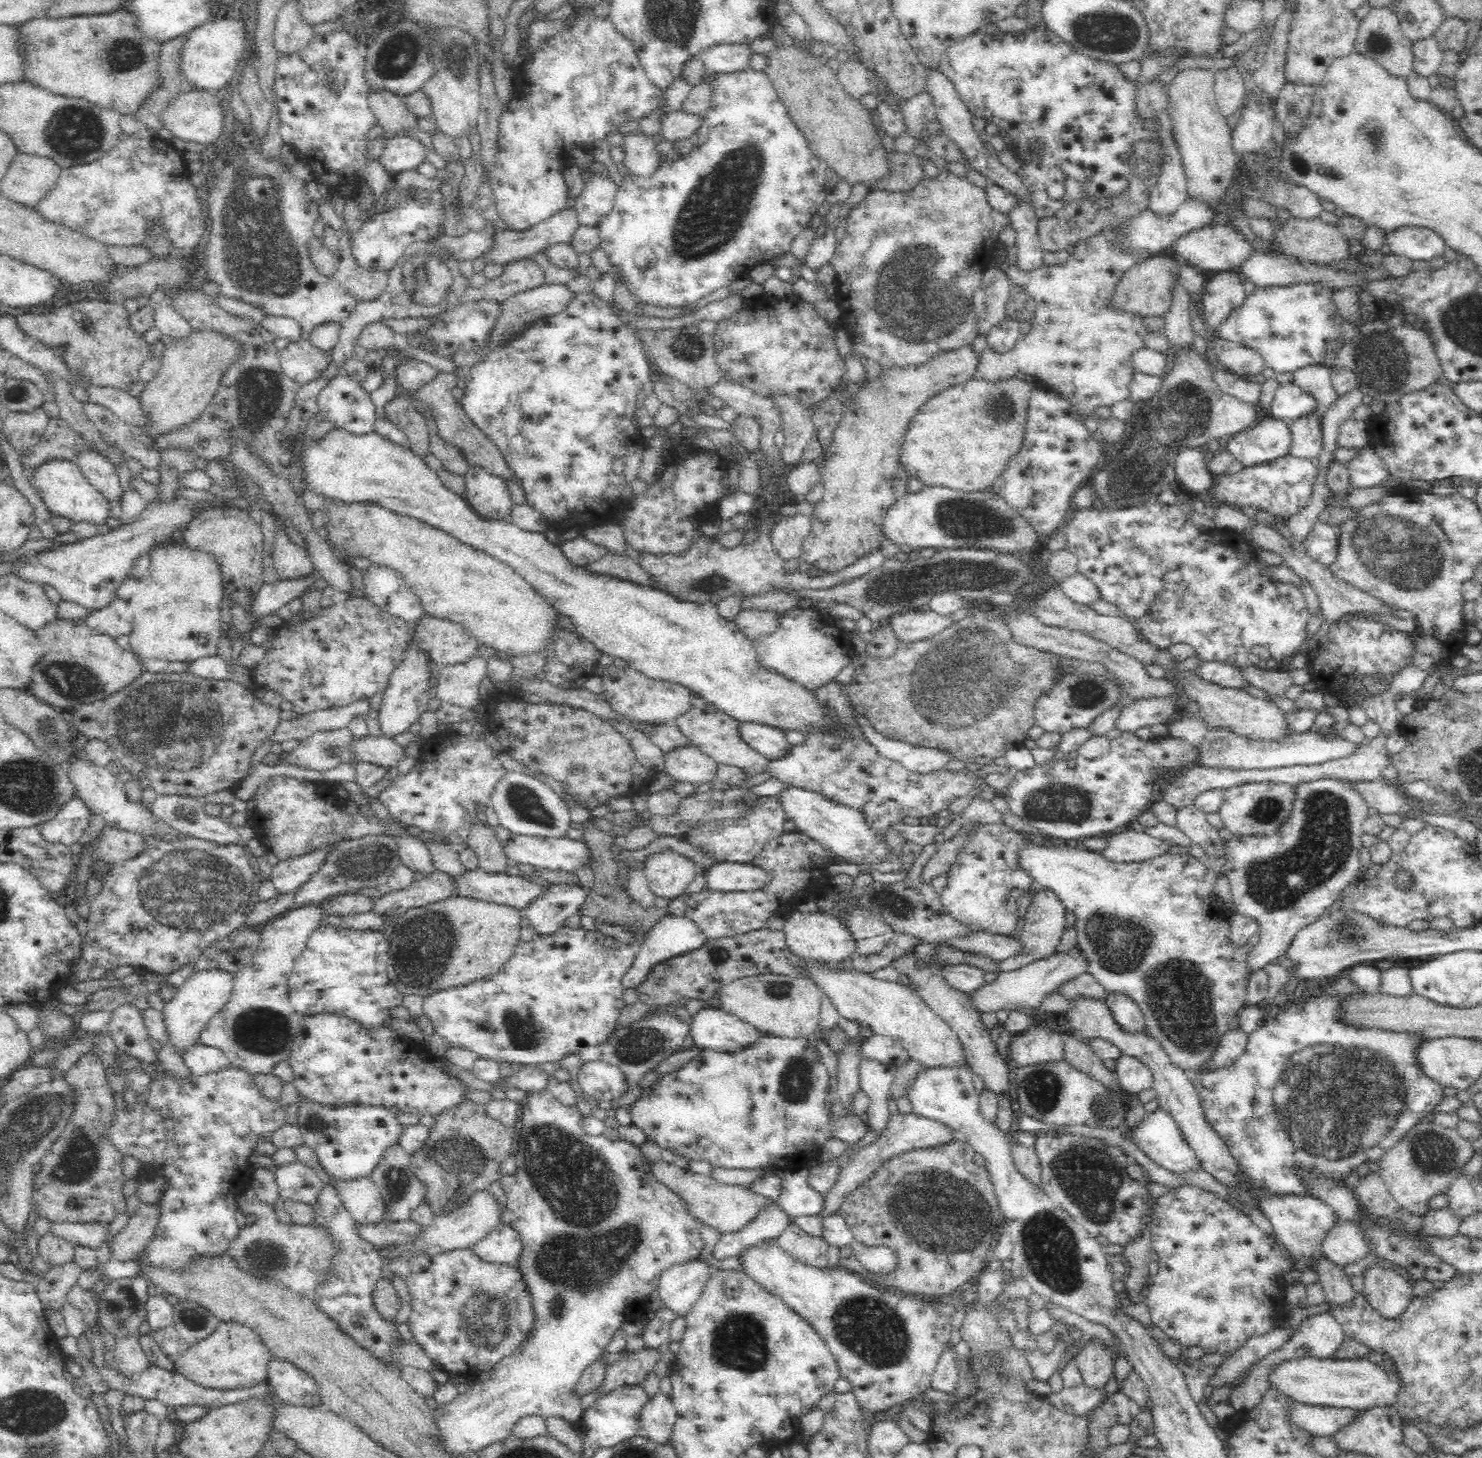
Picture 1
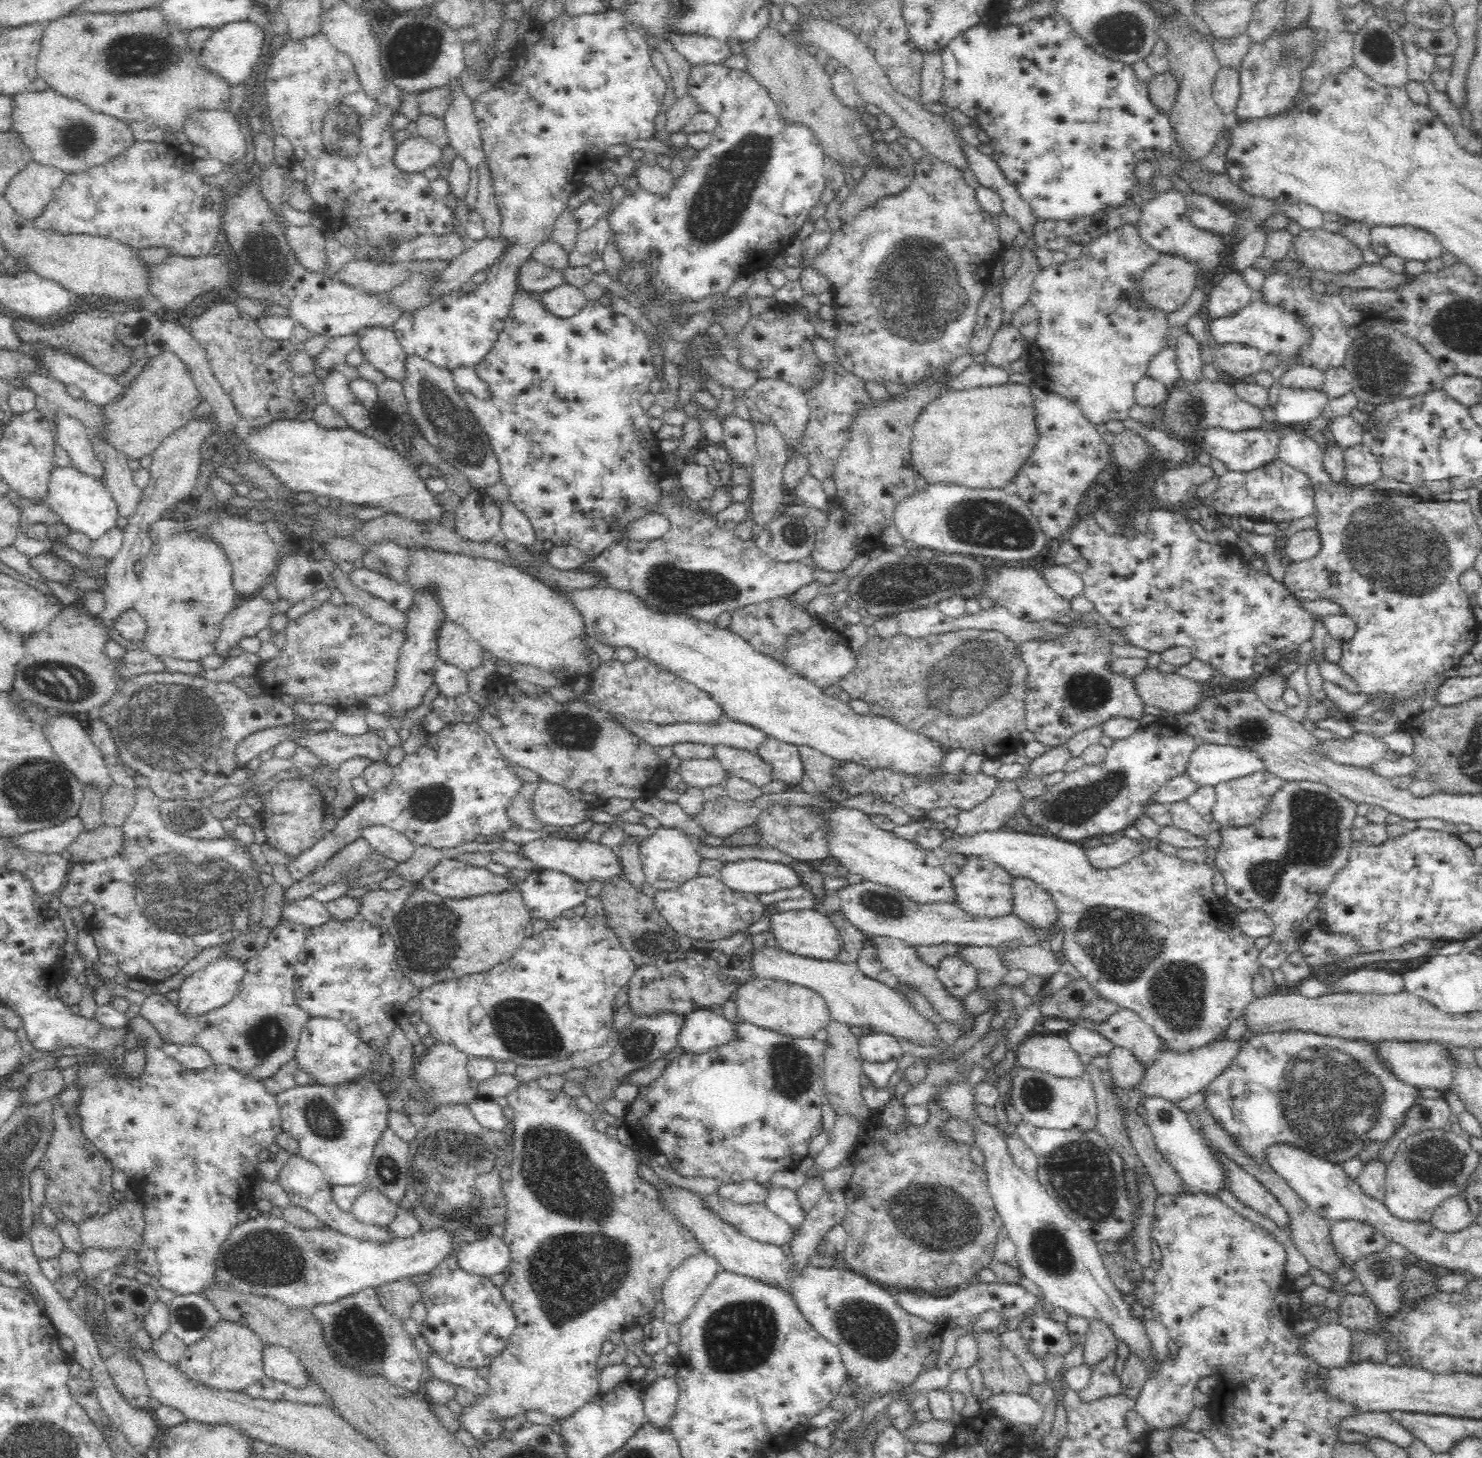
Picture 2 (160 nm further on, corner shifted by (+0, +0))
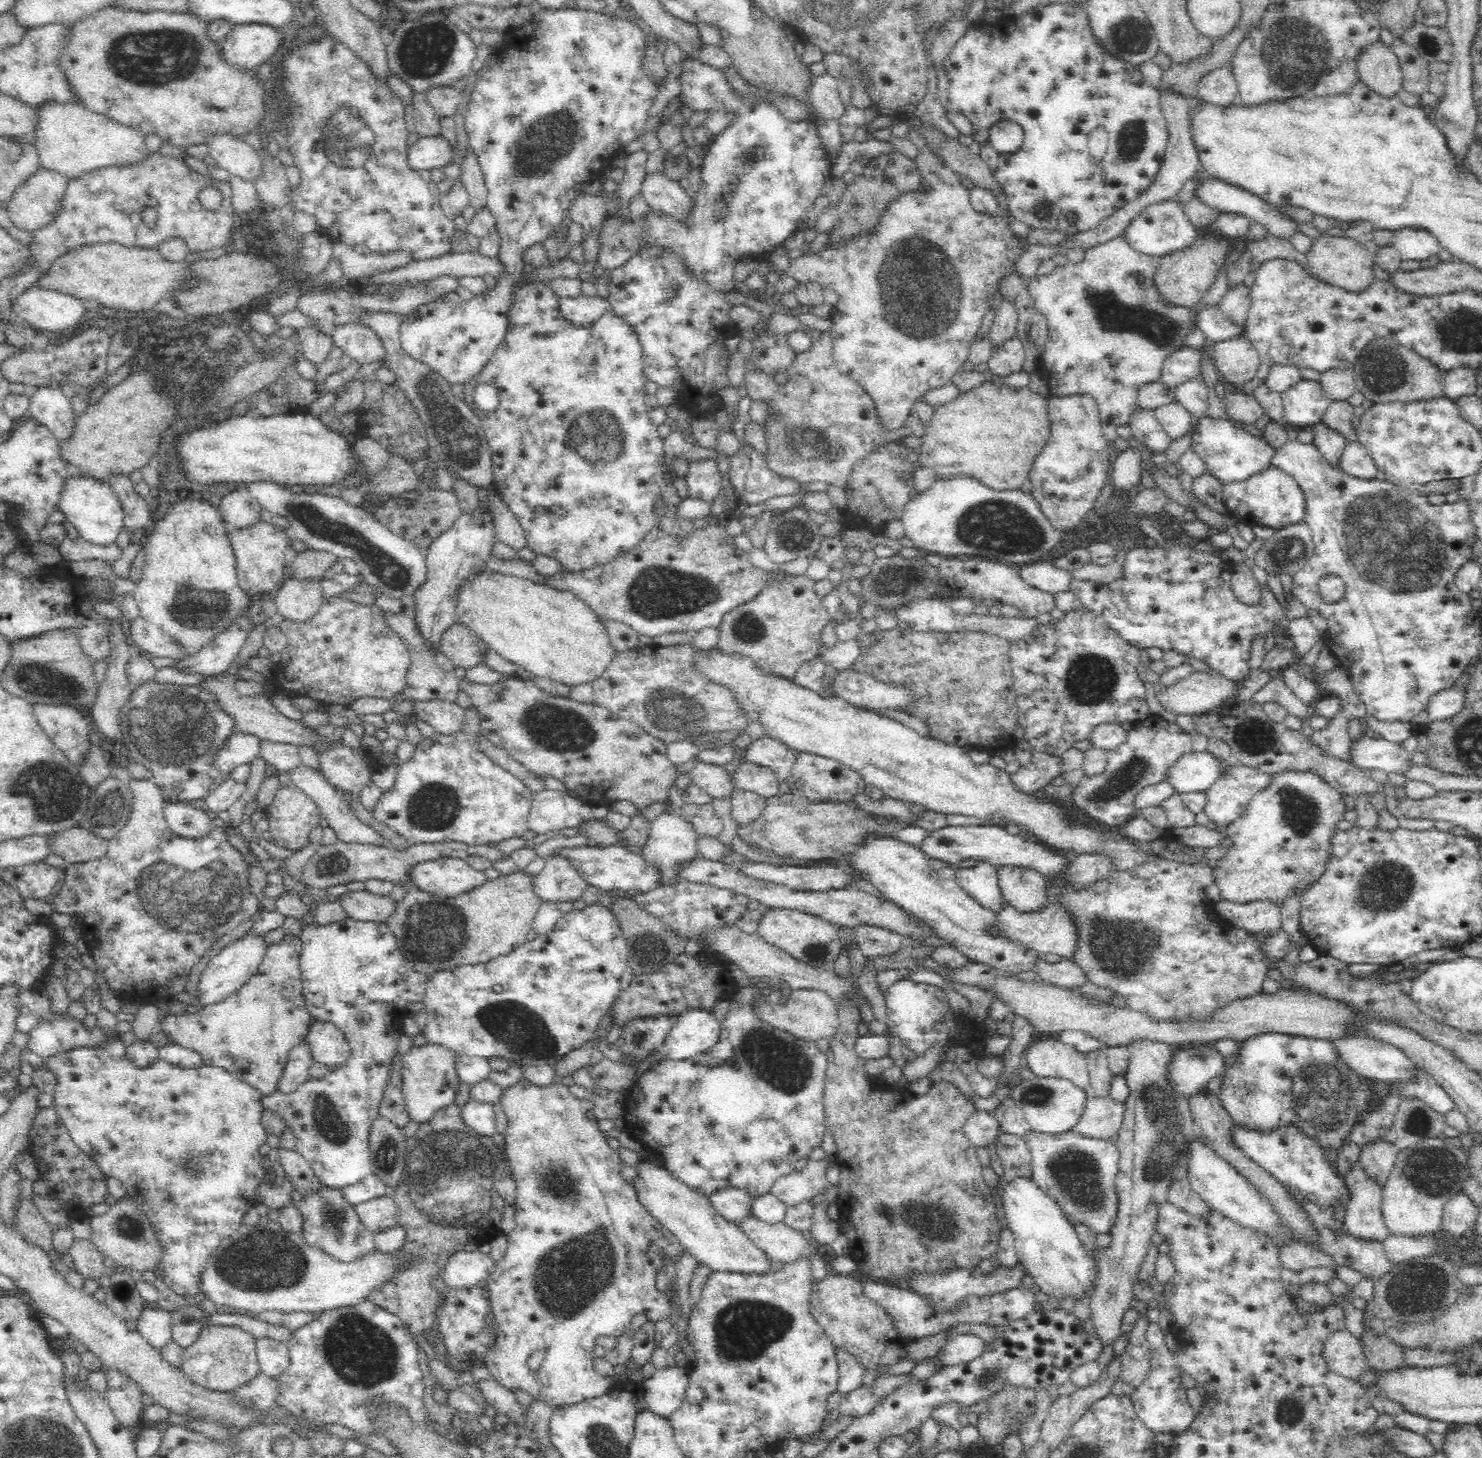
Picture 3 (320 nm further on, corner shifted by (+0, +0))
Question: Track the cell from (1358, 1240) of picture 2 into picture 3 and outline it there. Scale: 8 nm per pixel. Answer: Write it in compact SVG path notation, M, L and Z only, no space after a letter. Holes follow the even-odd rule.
M1359 1164L1343 1177L1350 1189L1350 1202L1341 1232L1349 1238L1382 1243L1390 1236L1381 1210L1381 1188L1367 1178Z

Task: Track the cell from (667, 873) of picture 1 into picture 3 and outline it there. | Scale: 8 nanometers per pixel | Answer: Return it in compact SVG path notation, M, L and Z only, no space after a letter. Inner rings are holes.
M662 812L650 822L649 835L642 848L642 857L648 866L655 868L660 885L672 885L682 876L682 870L700 858L697 852L696 831L693 825L679 817L678 813Z

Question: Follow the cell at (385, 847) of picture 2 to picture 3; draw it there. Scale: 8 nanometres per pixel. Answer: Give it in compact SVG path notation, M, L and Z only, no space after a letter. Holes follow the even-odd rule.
M300 766L298 770L290 770L288 775L290 775L290 779L292 779L300 789L304 790L308 796L311 796L312 799L316 801L316 805L320 807L321 818L325 818L328 821L328 826L334 829L338 840L349 843L368 843L374 846L392 848L393 844L387 837L378 832L378 830L374 830L371 825L362 823L356 815L354 815L354 811L352 811L349 805L343 801L341 795L332 784L327 782L322 773L318 773L318 771L314 771L312 768L306 766Z

